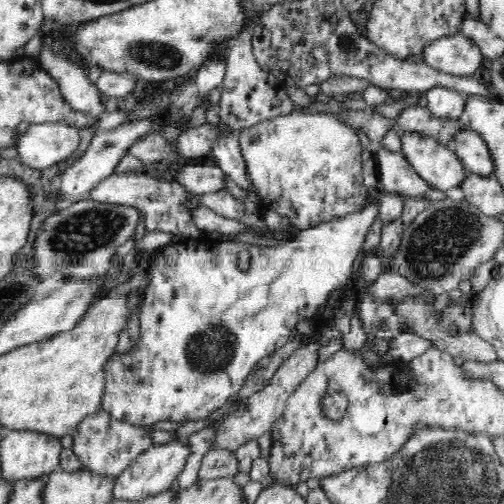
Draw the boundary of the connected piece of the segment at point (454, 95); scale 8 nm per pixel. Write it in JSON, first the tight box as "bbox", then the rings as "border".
{"bbox":[424,87,466,118],"border":[[[436,87],[427,90],[424,94],[426,95],[427,107],[438,118],[464,118],[466,96],[463,93],[446,87]]]}

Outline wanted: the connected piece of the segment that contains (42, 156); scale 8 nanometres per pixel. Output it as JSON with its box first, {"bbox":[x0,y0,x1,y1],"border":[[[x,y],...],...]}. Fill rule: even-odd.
{"bbox":[16,122,80,170],"border":[[[44,122],[28,126],[16,146],[18,158],[33,170],[49,170],[62,165],[80,148],[80,129],[64,122]]]}

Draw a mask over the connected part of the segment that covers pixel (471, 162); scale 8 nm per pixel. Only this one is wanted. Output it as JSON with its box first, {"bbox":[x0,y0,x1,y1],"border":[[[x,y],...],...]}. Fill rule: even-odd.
{"bbox":[451,130,496,177],"border":[[[462,130],[456,134],[451,147],[471,174],[480,177],[496,175],[496,163],[492,159],[488,143],[484,141],[480,132]]]}

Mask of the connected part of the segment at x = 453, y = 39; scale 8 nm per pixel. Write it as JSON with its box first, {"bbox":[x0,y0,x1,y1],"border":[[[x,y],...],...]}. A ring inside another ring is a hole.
{"bbox":[422,33,485,77],"border":[[[464,33],[439,38],[422,54],[430,67],[457,77],[471,77],[482,68],[485,59],[480,45]]]}

